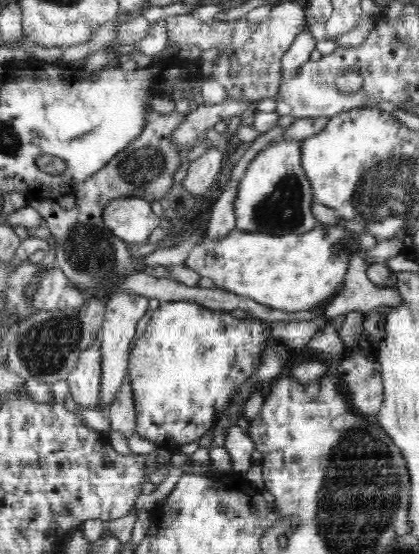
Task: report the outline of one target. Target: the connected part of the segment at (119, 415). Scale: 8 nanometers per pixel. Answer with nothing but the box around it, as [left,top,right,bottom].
[109,376,136,439]

